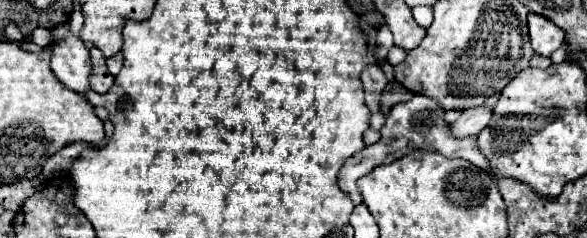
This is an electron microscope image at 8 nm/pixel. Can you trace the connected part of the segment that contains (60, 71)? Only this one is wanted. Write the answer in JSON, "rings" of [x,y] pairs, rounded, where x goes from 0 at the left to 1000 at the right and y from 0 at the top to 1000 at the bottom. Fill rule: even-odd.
{"rings":[[[118,143],[114,168],[101,176],[87,244],[90,311],[124,387],[148,420],[148,378],[155,370],[155,244],[145,185]]]}

